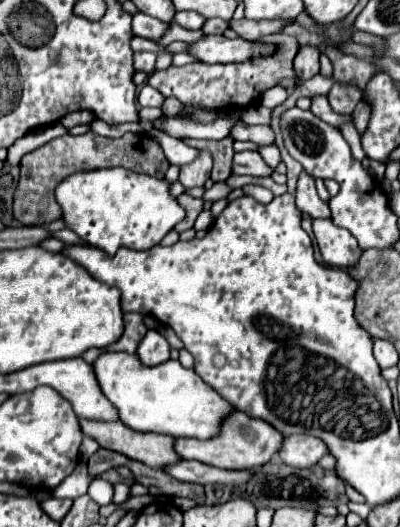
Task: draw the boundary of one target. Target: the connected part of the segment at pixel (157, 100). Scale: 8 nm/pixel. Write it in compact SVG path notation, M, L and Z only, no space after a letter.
M148 83L142 87L140 91L140 105L142 107L160 107L164 103L164 97L160 95L160 91L156 91L154 87L150 87Z

